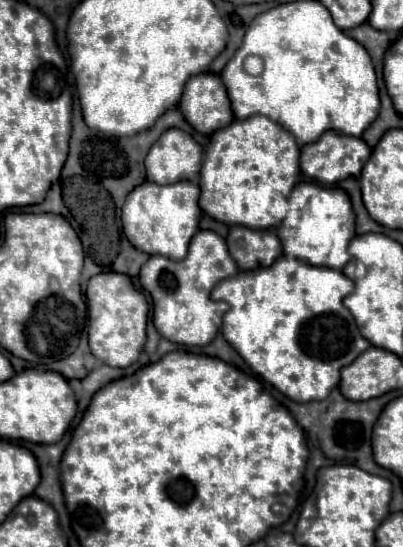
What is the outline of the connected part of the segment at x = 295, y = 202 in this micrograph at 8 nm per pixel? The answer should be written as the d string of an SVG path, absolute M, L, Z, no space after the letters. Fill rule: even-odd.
M298 183L294 187L294 191L290 193L288 199L288 213L282 221L282 225L278 227L278 237L282 241L284 247L284 255L286 257L296 257L302 259L310 265L318 265L318 267L330 267L330 269L342 269L348 261L348 243L354 237L354 211L350 205L348 195L340 189L340 187L324 187L318 183Z

